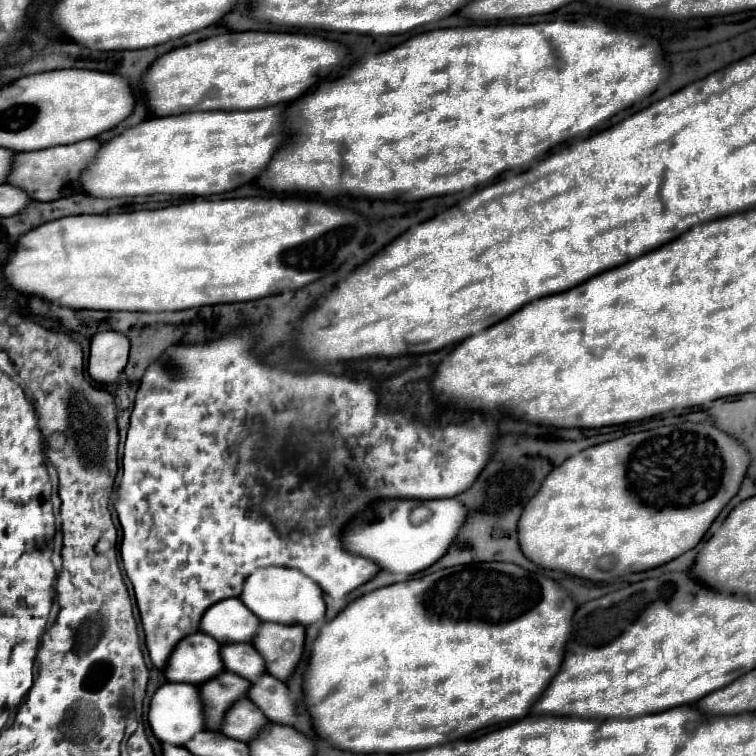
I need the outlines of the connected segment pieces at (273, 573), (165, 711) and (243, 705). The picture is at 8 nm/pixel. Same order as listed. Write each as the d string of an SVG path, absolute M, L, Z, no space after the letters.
M268 566L256 570L246 582L240 594L240 600L262 620L262 622L276 622L276 624L302 624L310 626L324 620L326 602L320 586L292 568Z
M174 682L160 686L150 702L148 722L154 736L160 742L186 746L198 732L206 730L206 716L204 716L204 702L200 696L200 688L196 684L174 684Z
M244 698L244 700L238 700L228 710L222 726L222 734L248 744L258 736L258 732L262 732L266 724L268 724L268 718L262 714L262 710L254 702Z

